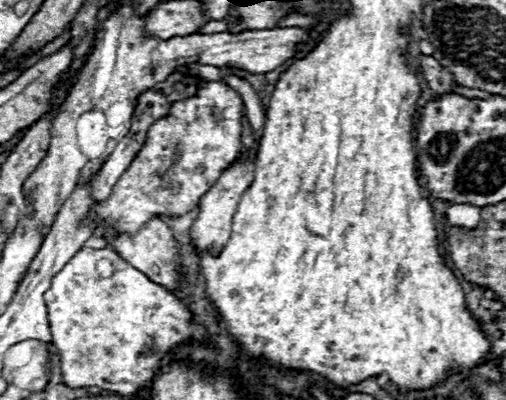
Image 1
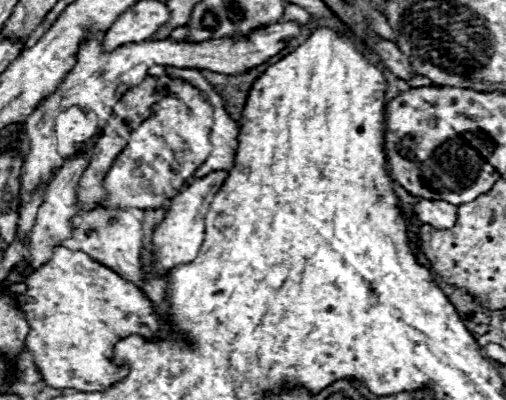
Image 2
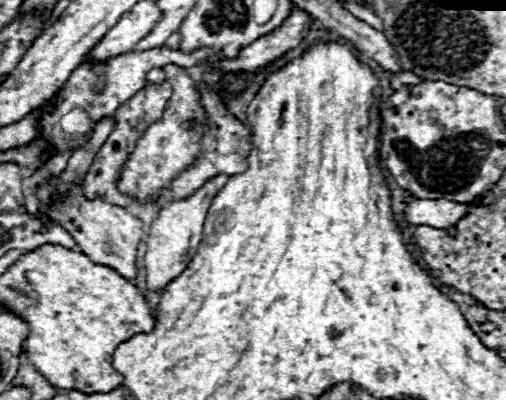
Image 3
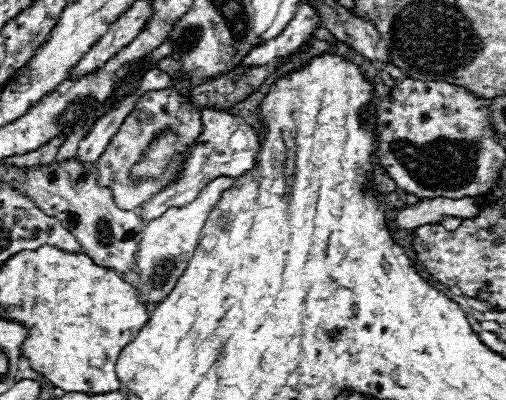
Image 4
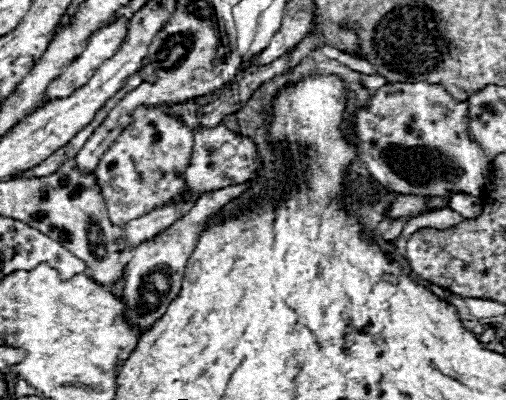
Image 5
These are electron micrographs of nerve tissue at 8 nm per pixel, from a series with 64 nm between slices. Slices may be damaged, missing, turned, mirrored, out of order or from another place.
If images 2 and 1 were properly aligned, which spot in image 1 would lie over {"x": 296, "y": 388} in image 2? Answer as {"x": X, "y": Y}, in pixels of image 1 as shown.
{"x": 318, "y": 390}

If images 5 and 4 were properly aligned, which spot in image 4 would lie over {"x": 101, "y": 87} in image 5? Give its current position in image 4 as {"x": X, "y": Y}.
{"x": 115, "y": 71}

